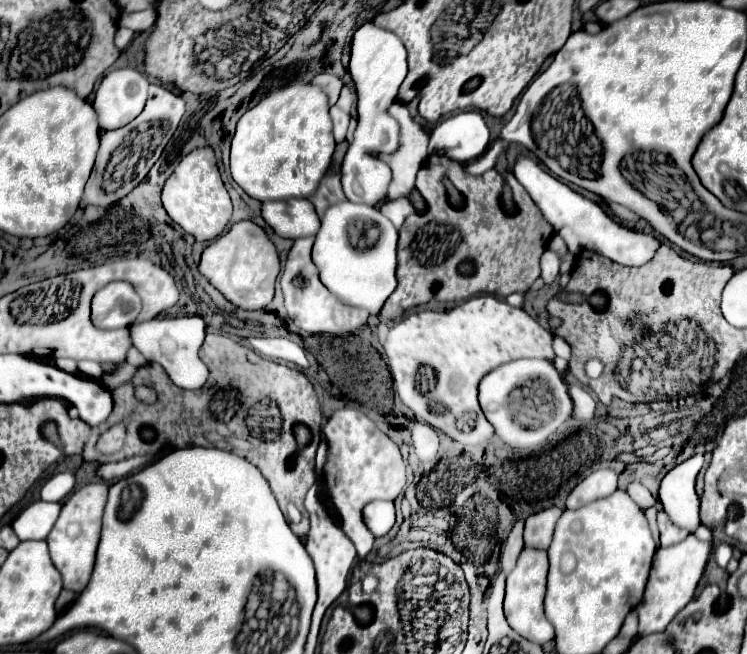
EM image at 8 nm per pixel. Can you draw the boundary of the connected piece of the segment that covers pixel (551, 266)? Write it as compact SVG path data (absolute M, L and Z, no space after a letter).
M546 249L544 255L542 255L540 265L542 265L542 279L548 285L548 283L552 283L558 277L558 271L560 271L560 265L562 265L562 257L556 251Z

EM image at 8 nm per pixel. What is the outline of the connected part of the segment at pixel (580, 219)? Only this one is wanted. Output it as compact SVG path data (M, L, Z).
M520 155L516 159L516 165L512 169L514 177L522 187L526 187L532 201L540 207L542 215L548 219L548 223L554 227L554 231L564 239L570 253L578 253L580 249L596 251L620 265L646 265L658 251L660 243L656 243L654 235L630 231L616 221L612 221L594 201L578 195L568 185L558 181L554 175L544 171L536 159L530 159L526 155Z

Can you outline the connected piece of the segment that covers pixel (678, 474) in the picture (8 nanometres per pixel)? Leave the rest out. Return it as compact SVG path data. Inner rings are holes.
M694 455L676 465L660 483L660 503L670 519L694 533L700 525L700 495L696 493L696 477L704 465L704 455Z

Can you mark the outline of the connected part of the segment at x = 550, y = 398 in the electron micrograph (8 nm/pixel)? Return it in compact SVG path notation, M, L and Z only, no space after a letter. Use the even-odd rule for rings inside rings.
M516 359L490 371L478 385L478 401L486 419L494 425L496 435L506 445L520 449L544 443L562 423L572 417L574 409L562 375L552 361L544 359ZM534 387L540 389L534 391Z

